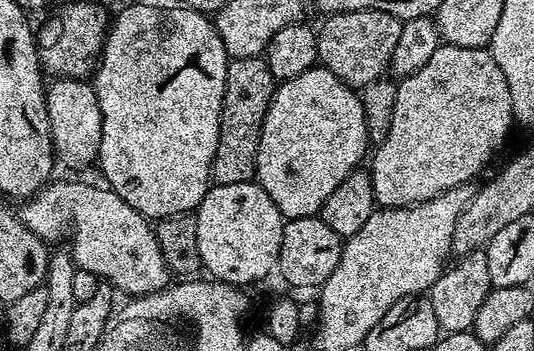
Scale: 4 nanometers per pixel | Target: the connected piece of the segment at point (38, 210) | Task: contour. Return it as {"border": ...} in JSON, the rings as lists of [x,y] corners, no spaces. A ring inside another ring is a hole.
{"border":[[[48,181],[38,194],[22,203],[23,223],[37,237],[54,244],[71,234],[69,253],[76,267],[93,272],[116,291],[124,290],[127,296],[152,294],[168,285],[169,271],[148,219],[125,204],[110,188],[90,186],[87,182],[55,181]]]}

